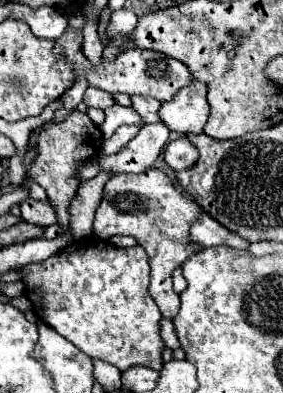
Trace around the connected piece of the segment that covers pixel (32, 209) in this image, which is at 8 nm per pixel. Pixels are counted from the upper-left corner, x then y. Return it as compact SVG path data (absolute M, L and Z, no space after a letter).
M26 199L22 203L22 219L26 223L36 223L42 227L58 223L56 211L50 205L50 201L36 201L36 199Z

